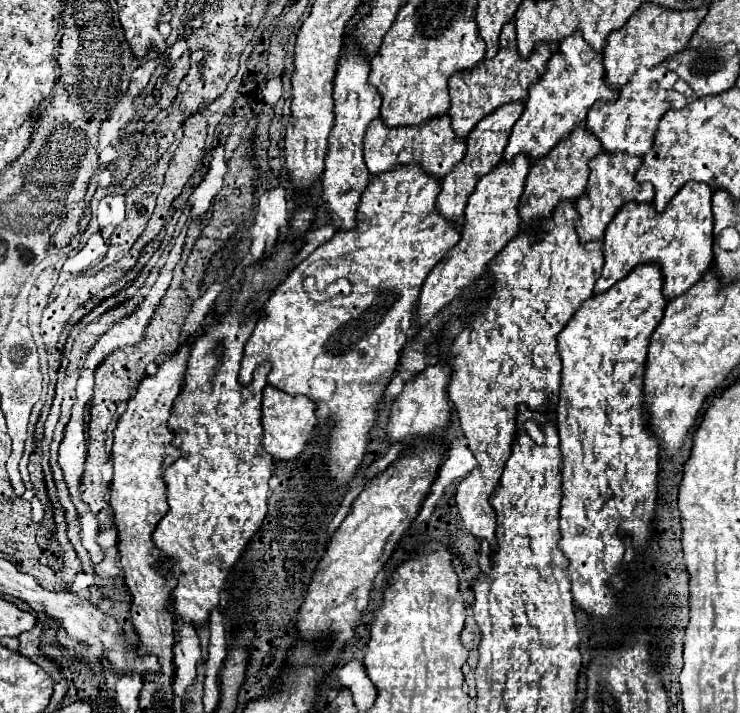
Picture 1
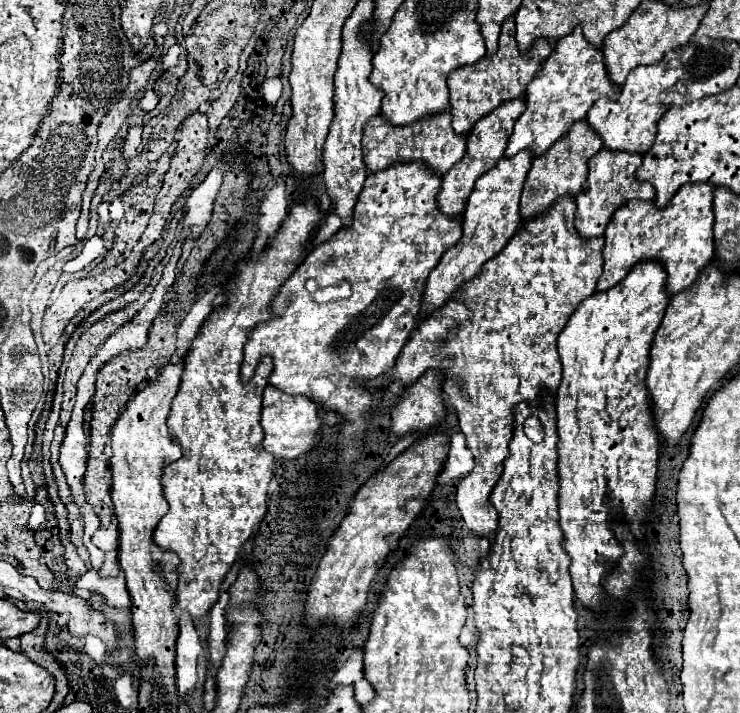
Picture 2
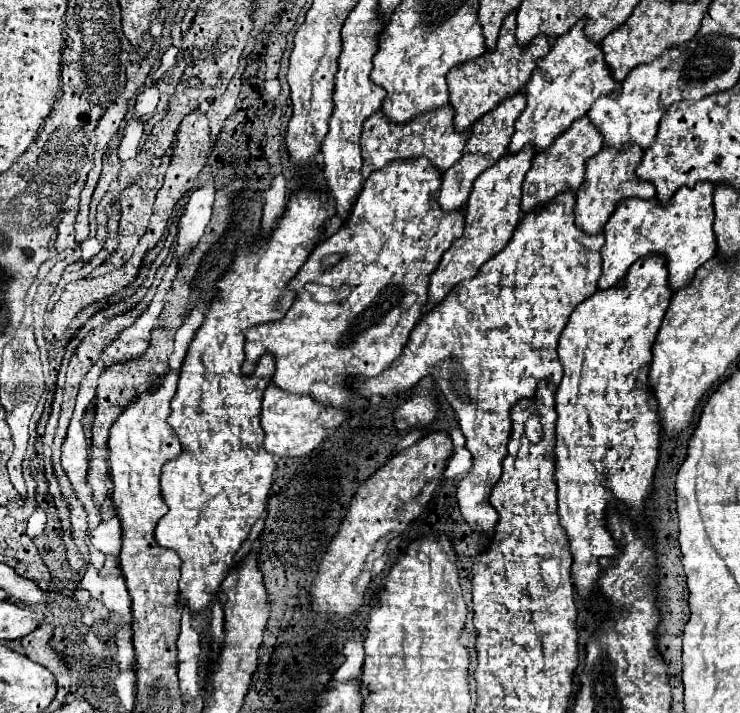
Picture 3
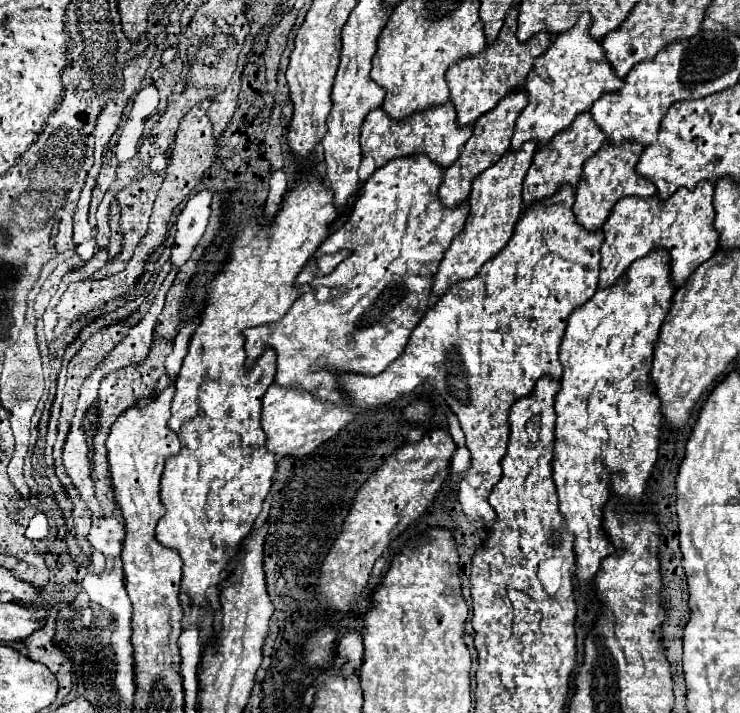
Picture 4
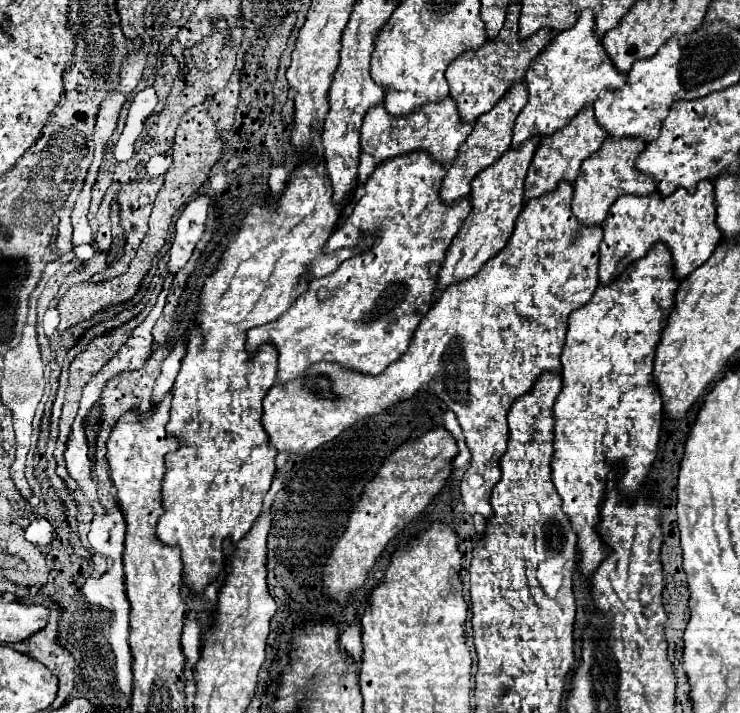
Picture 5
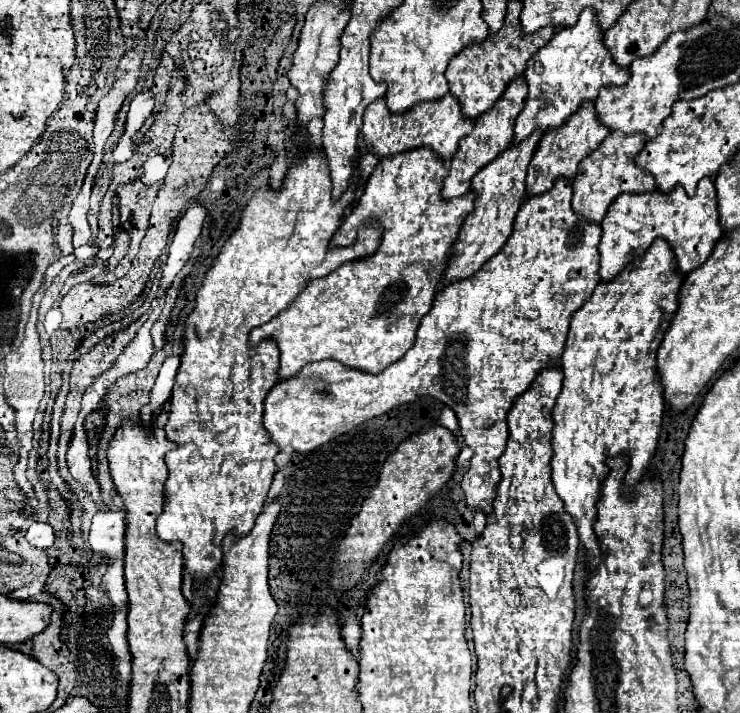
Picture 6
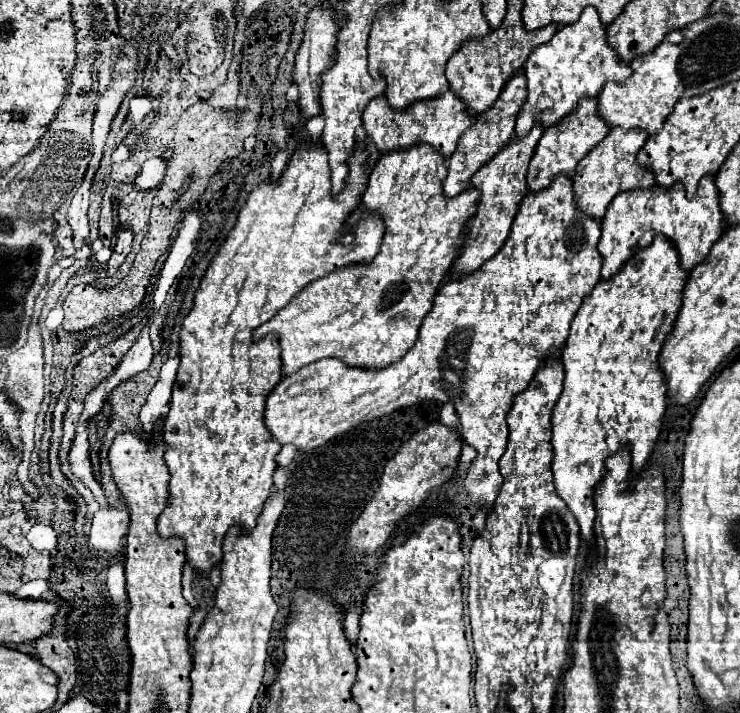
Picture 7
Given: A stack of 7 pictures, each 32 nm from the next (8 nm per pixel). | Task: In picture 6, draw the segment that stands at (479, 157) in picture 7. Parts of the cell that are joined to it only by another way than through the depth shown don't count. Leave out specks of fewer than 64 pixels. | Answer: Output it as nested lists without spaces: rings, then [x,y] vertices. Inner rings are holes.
[[[520,76],[518,80],[512,80],[510,88],[506,88],[506,92],[500,96],[500,100],[494,104],[492,110],[484,112],[484,116],[478,116],[474,120],[474,128],[470,134],[466,134],[460,144],[458,144],[458,152],[456,156],[452,156],[450,160],[450,170],[448,170],[448,176],[444,180],[444,188],[442,188],[442,198],[450,200],[450,198],[456,198],[456,196],[462,196],[470,190],[470,180],[472,176],[484,168],[486,164],[490,164],[490,160],[494,156],[498,156],[500,152],[504,152],[512,138],[514,138],[514,120],[518,116],[518,112],[524,108],[524,102],[526,102],[526,80],[524,76]]]

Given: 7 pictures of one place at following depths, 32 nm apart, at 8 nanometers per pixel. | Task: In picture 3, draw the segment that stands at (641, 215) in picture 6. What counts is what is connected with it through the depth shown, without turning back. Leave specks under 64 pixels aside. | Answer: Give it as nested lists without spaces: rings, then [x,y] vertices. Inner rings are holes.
[[[708,182],[696,184],[694,188],[680,188],[668,204],[660,204],[656,198],[626,198],[612,212],[604,226],[604,246],[602,246],[602,276],[598,288],[614,286],[628,268],[644,256],[660,252],[666,256],[670,272],[670,288],[680,290],[694,272],[716,254],[716,234],[712,230],[714,208],[712,208],[714,186]]]

